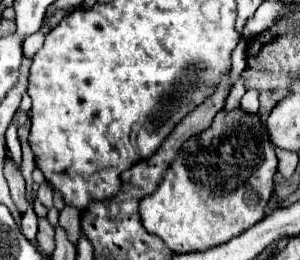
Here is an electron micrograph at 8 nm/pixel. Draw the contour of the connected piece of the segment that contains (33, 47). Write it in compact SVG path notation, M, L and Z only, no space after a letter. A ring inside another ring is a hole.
M39 30L38 32L32 34L32 36L27 37L22 45L23 55L29 59L42 48L45 40L45 34Z

